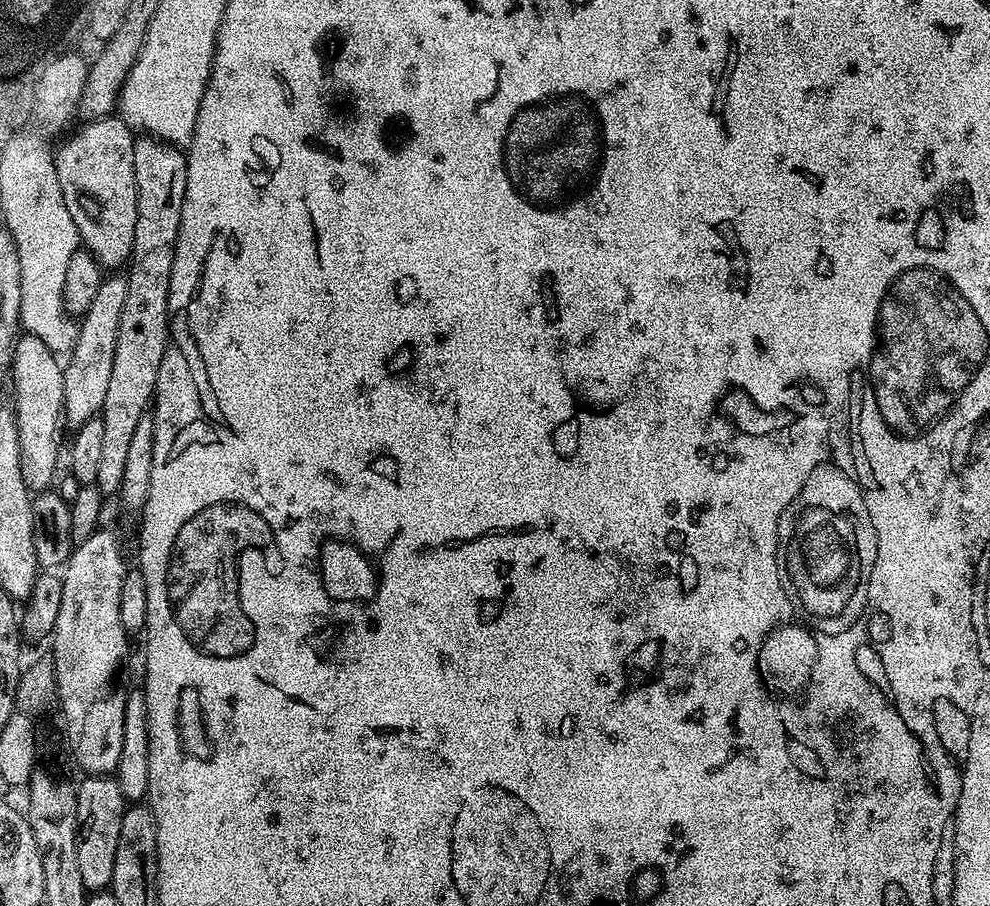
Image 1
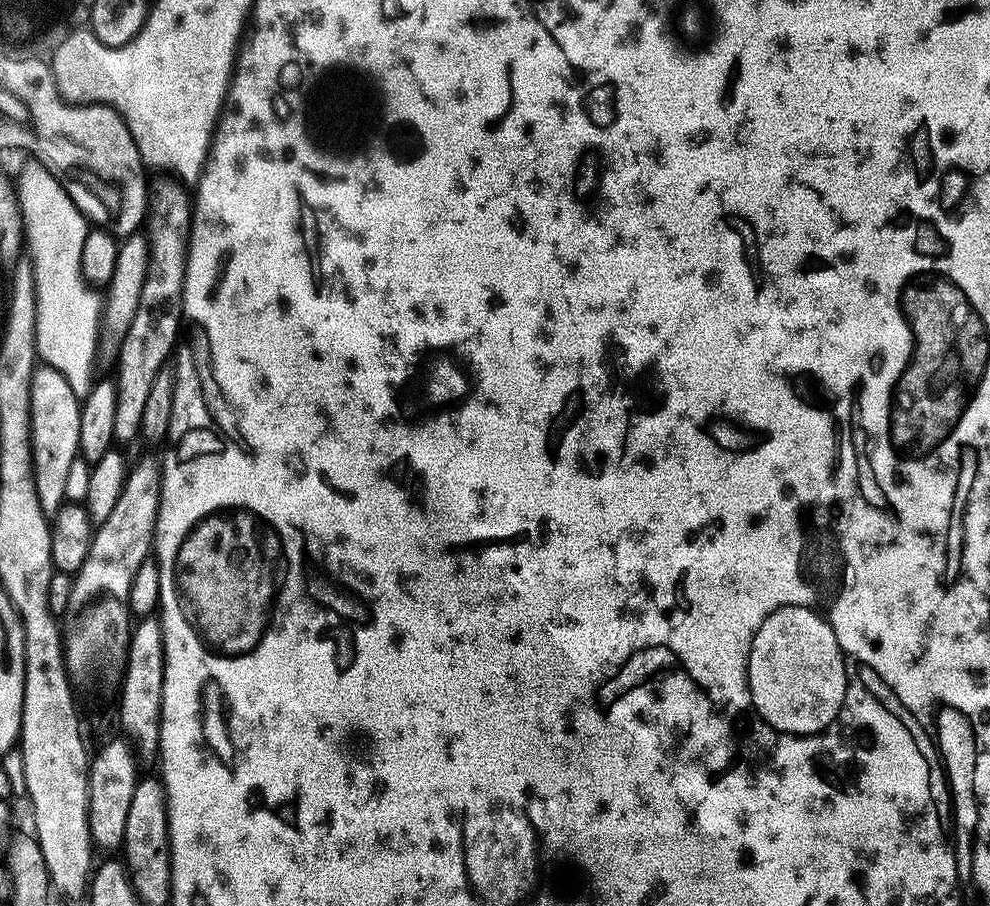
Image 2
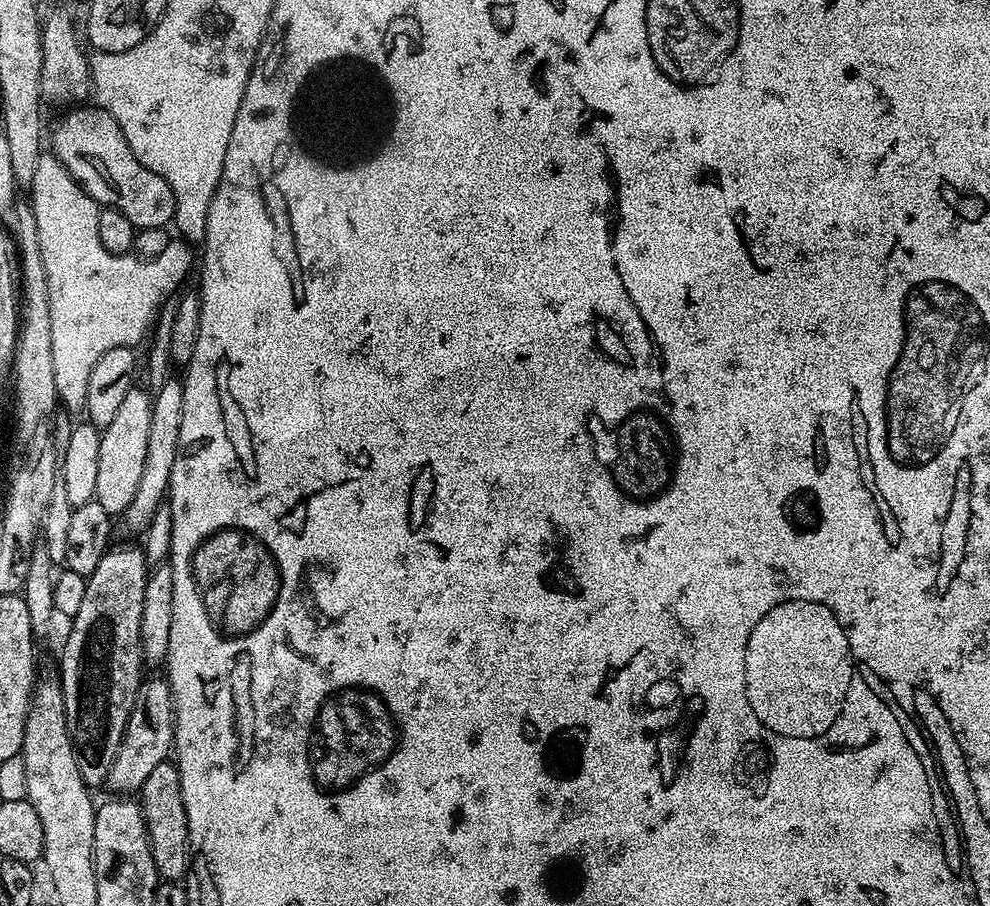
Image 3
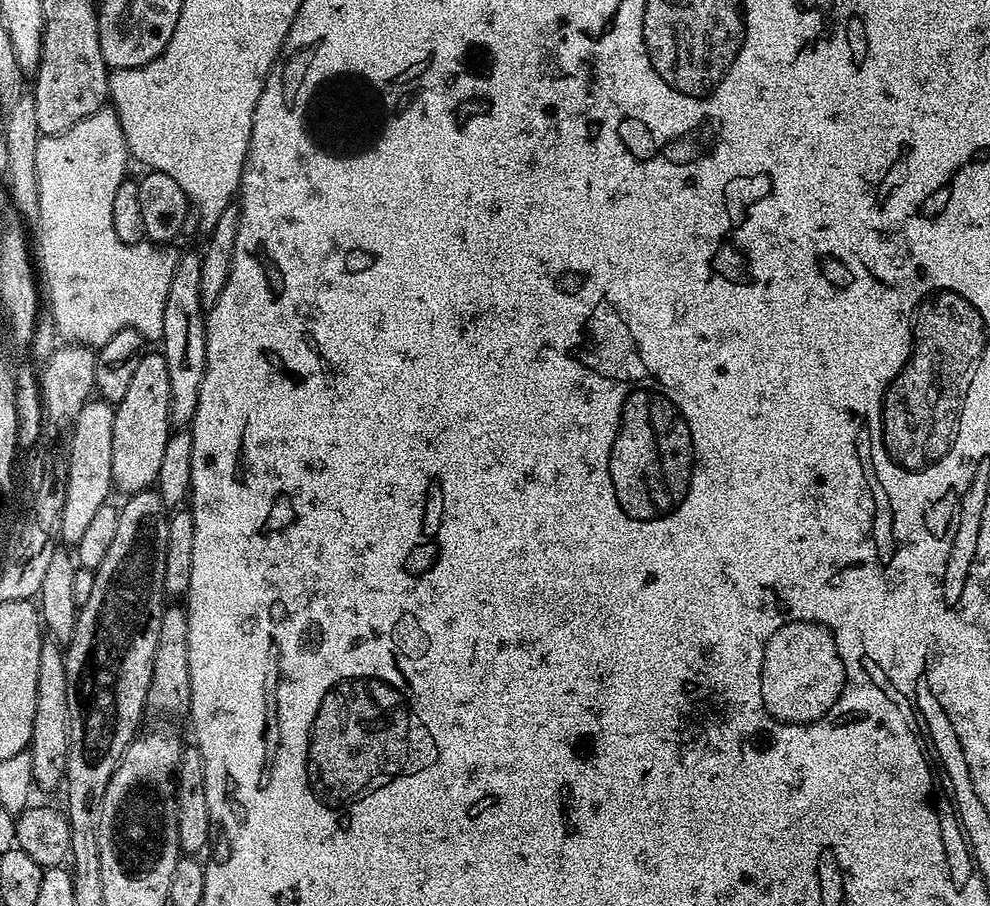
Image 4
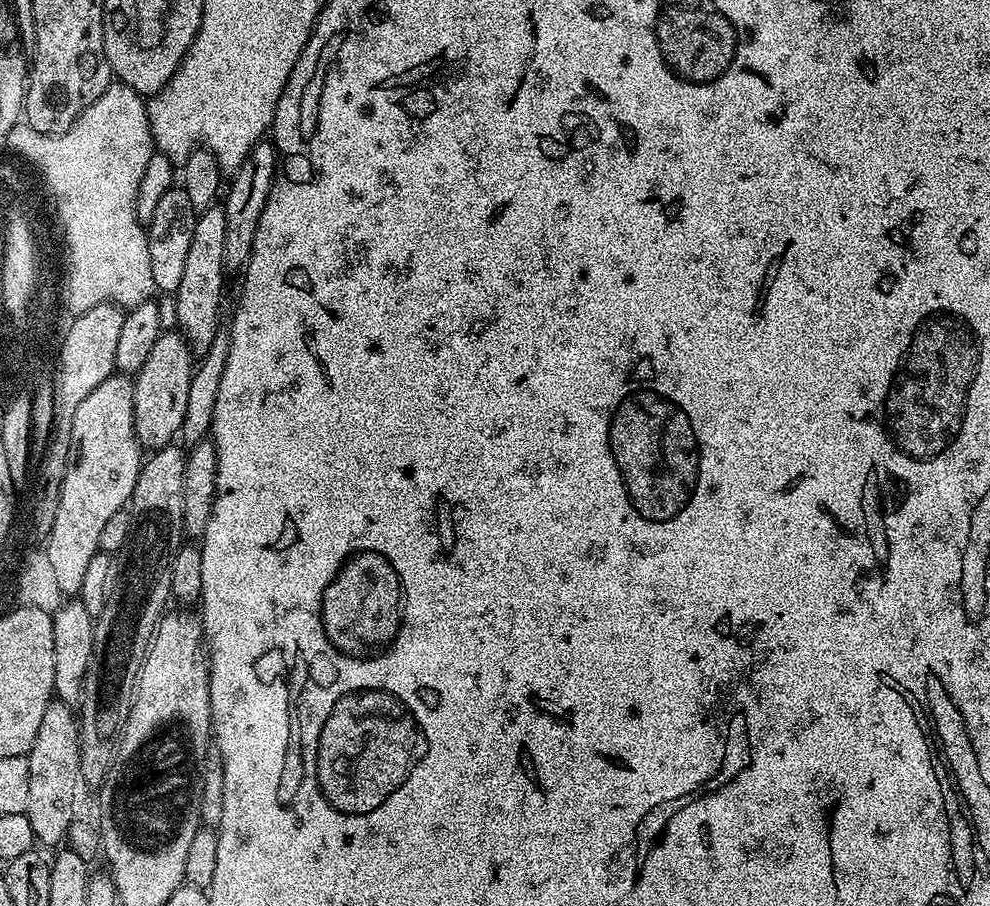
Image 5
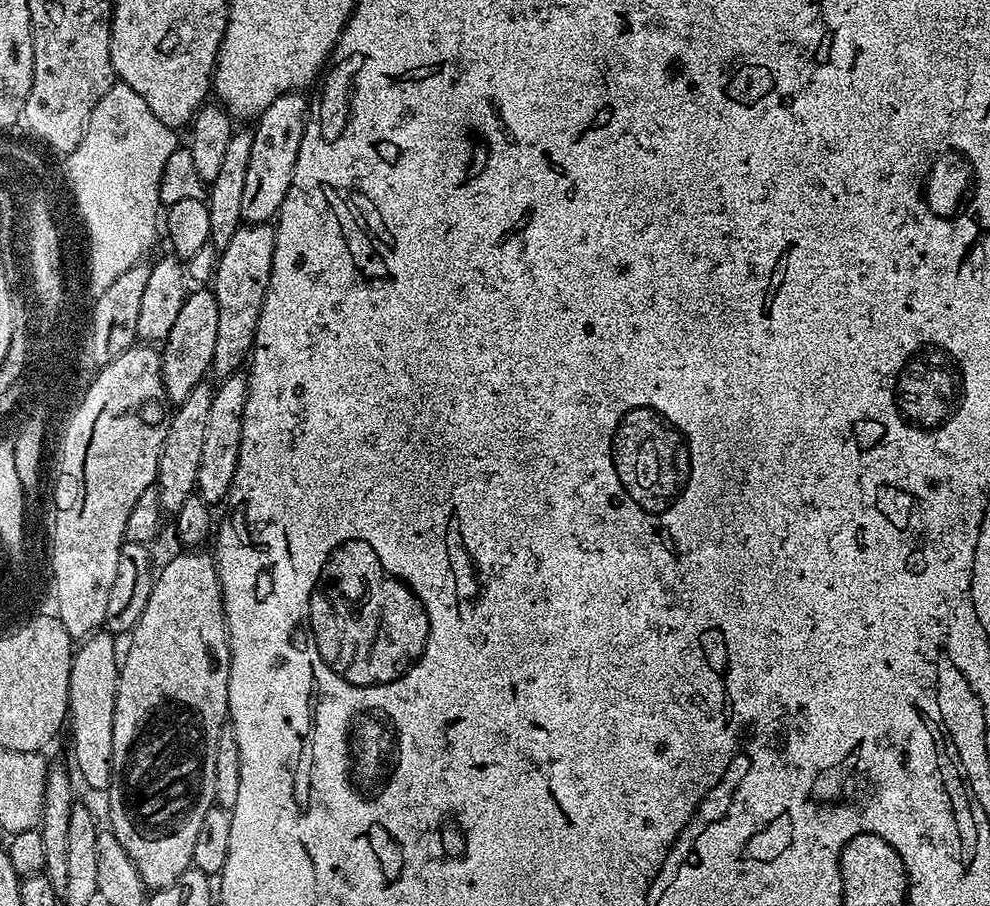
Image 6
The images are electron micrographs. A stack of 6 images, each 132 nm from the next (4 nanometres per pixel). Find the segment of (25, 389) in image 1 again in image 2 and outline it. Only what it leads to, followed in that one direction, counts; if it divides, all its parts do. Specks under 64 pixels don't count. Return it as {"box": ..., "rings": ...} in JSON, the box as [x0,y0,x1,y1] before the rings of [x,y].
{"box":[31,366,81,517],"rings":[[[47,366],[37,367],[32,373],[31,413],[32,413],[32,462],[33,475],[36,483],[37,500],[45,517],[55,517],[59,509],[66,503],[66,477],[70,471],[70,465],[80,456],[80,417],[81,397],[74,394],[70,382],[62,378],[62,374],[56,368]]]}

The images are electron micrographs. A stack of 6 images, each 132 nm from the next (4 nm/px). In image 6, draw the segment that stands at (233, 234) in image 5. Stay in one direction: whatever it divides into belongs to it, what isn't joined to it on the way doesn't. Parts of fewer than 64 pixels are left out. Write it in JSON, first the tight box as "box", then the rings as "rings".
{"box":[242,90,310,224],"rings":[[[293,90],[274,98],[274,102],[270,102],[270,106],[266,106],[266,110],[260,113],[251,129],[250,163],[246,169],[246,183],[242,189],[244,224],[269,223],[279,213],[286,198],[286,190],[290,190],[290,178],[294,174],[298,146],[302,144],[306,117],[310,112],[310,104],[300,96],[303,95]]]}

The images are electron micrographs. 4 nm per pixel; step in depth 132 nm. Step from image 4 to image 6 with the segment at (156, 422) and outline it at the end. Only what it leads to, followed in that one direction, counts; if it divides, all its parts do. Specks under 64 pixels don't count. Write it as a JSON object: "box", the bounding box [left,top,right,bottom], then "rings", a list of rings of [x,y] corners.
{"box":[162,287,218,405],"rings":[[[207,287],[189,291],[182,302],[182,310],[178,310],[178,318],[170,329],[168,337],[162,341],[162,382],[165,397],[173,405],[181,404],[209,375],[214,358],[214,341],[218,335],[218,302],[216,296]]]}

